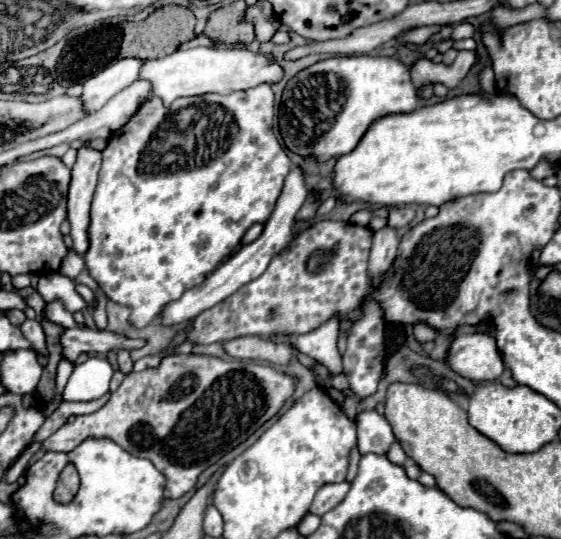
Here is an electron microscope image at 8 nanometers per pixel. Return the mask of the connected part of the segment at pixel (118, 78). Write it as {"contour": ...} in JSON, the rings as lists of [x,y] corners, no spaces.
{"contour":[[[120,59],[110,67],[105,67],[90,76],[90,79],[84,83],[84,93],[82,93],[88,113],[98,111],[118,91],[134,83],[144,63],[146,63],[144,59]]]}

